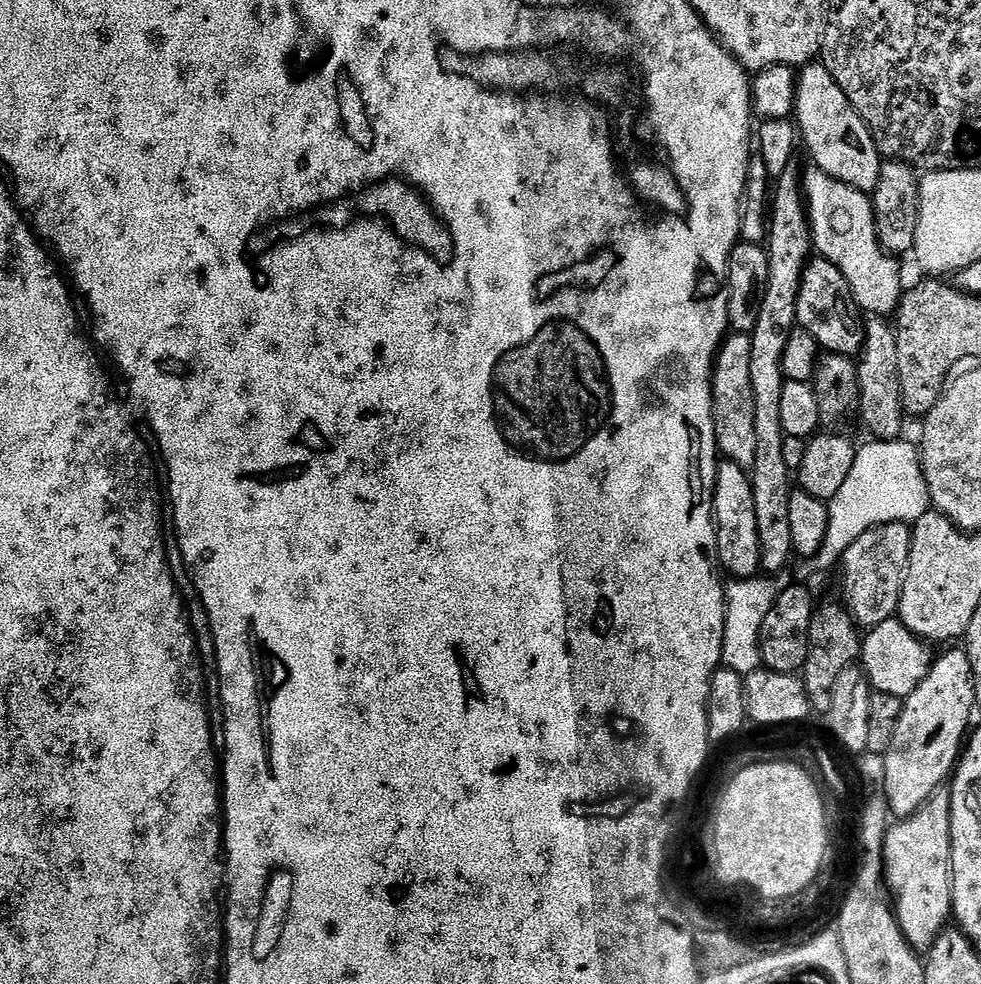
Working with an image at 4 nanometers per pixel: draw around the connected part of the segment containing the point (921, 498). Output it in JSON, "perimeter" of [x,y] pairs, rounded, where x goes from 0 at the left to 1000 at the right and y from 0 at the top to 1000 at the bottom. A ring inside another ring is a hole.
{"perimeter":[[[922,445],[913,447],[890,446],[889,451],[877,451],[871,474],[866,474],[866,482],[854,502],[843,509],[844,538],[842,551],[838,551],[838,559],[827,566],[834,580],[843,577],[851,578],[860,568],[860,561],[883,539],[894,537],[900,533],[929,534],[940,522],[950,516],[948,498],[944,494],[942,476],[938,473],[938,457],[933,450],[925,451]]]}

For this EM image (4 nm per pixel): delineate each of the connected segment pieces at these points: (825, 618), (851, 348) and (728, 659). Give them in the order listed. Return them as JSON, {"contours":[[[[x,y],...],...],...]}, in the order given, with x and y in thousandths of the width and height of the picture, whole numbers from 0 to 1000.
{"contours":[[[[859,613],[840,614],[828,624],[826,648],[824,649],[824,668],[818,680],[820,700],[832,726],[843,726],[846,722],[846,705],[850,701],[850,693],[858,686],[858,681],[870,678],[874,674],[879,653],[879,642],[869,625]]],[[[839,262],[825,263],[813,295],[811,328],[832,345],[841,359],[853,358],[855,362],[872,363],[880,352],[882,330],[878,323],[876,325],[873,322],[874,314],[865,308],[863,291],[862,283],[854,270]]],[[[804,580],[790,582],[788,585],[774,584],[760,589],[743,588],[739,592],[738,613],[740,632],[738,633],[738,650],[734,666],[737,678],[761,687],[774,682],[777,677],[775,646],[777,634],[785,618],[792,610],[793,604],[803,599],[807,592]]]]}

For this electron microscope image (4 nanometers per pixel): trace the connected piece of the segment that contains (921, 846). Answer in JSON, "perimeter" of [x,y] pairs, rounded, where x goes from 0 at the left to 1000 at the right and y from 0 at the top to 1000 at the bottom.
{"perimeter":[[[961,799],[931,829],[914,832],[901,853],[901,897],[928,962],[942,970],[970,931],[969,800]]]}

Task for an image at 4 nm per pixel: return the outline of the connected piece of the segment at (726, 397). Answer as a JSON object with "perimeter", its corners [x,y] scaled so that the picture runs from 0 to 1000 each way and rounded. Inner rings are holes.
{"perimeter":[[[746,337],[739,341],[726,376],[726,424],[733,462],[764,478],[769,474],[773,453],[769,442],[769,394],[765,392],[766,351],[767,343],[761,337]]]}

